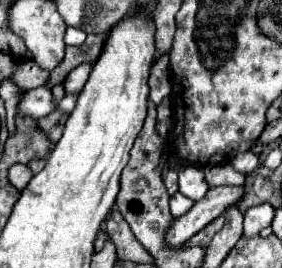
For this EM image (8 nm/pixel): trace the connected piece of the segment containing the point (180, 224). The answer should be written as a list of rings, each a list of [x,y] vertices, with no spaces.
[[[223,185],[223,187],[211,187],[207,195],[197,201],[183,217],[173,219],[169,231],[167,231],[167,241],[177,247],[195,233],[199,233],[203,227],[207,227],[213,219],[223,215],[229,207],[237,205],[243,197],[245,187],[233,187],[233,185]]]

